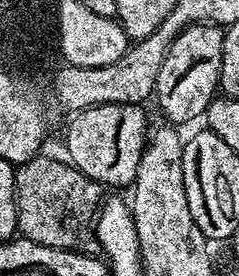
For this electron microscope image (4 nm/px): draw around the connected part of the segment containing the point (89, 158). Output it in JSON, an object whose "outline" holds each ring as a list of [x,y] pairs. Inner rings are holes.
{"outline":[[[96,105],[83,110],[68,129],[67,160],[102,186],[131,186],[149,140],[150,122],[139,105]]]}

